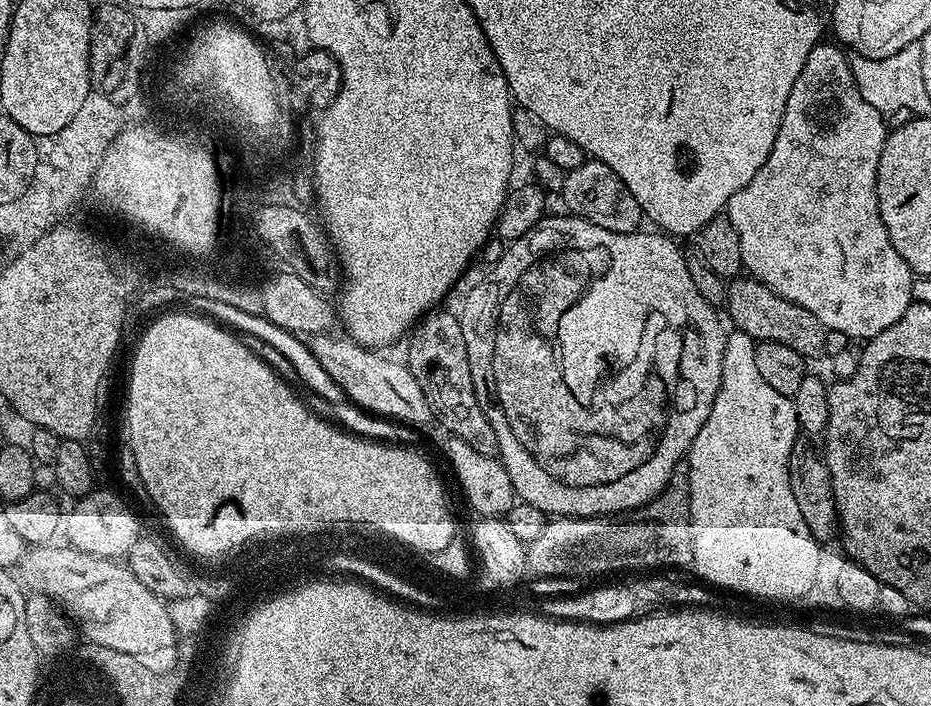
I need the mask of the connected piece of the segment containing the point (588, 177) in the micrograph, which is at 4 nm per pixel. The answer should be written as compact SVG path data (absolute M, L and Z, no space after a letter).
M585 159L578 170L570 170L564 177L562 199L569 213L594 226L602 226L602 230L611 232L634 232L641 227L640 220L645 219L644 211L638 206L638 198L630 194L626 182L610 170L600 160Z

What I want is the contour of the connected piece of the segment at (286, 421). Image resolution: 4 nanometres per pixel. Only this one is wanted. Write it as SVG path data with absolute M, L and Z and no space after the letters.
M168 310L164 313L165 316L160 316L153 323L147 325L148 336L144 336L144 344L140 344L140 356L130 356L130 366L132 366L132 373L128 376L128 401L124 404L124 424L128 427L128 440L126 440L127 447L132 449L134 454L134 462L138 466L138 474L142 478L144 483L144 492L146 496L156 503L158 511L164 515L164 520L168 523L168 528L172 531L172 536L185 548L188 552L193 552L196 556L219 556L223 557L225 551L228 549L228 544L236 544L243 542L244 536L253 536L260 532L288 532L288 528L305 528L306 526L316 525L316 520L322 518L343 518L344 520L372 520L374 526L379 528L388 528L389 534L400 536L400 540L406 541L407 544L416 544L416 548L434 548L435 550L445 549L451 545L452 540L457 539L458 532L456 532L456 520L452 517L452 508L448 505L448 496L444 493L444 488L440 485L440 480L436 477L436 472L419 456L418 453L412 452L411 447L408 446L393 446L391 444L385 444L383 442L377 442L375 440L366 440L358 436L353 436L350 432L345 432L343 428L337 426L335 423L329 422L323 415L315 416L298 397L292 393L293 385L289 381L285 380L263 356L252 352L248 349L240 340L239 335L233 334L229 329L216 325L212 328L212 325L216 321L209 320L207 324L204 321L208 319L203 314L193 314L188 312L170 312L174 310Z

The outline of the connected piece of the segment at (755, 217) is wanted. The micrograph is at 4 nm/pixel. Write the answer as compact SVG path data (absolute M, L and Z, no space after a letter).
M818 43L810 50L806 66L802 66L802 74L798 74L794 90L786 98L786 114L782 114L782 126L778 126L770 158L730 198L726 214L734 222L734 230L738 230L740 257L751 279L810 310L829 332L841 332L853 341L867 342L894 326L913 304L914 273L902 254L894 250L878 206L878 158L882 158L889 125L884 125L884 113L874 110L862 98L845 49L828 43Z

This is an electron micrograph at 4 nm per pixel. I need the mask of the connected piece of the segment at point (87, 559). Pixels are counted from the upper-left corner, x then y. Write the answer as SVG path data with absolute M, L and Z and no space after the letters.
M36 546L25 551L23 560L18 565L18 576L32 592L48 595L54 603L59 604L64 612L74 621L75 627L82 633L87 643L108 646L140 659L155 674L168 674L176 664L176 640L178 633L174 622L170 622L168 604L163 599L142 586L134 576L127 563L117 562L106 556L86 554L71 546Z

